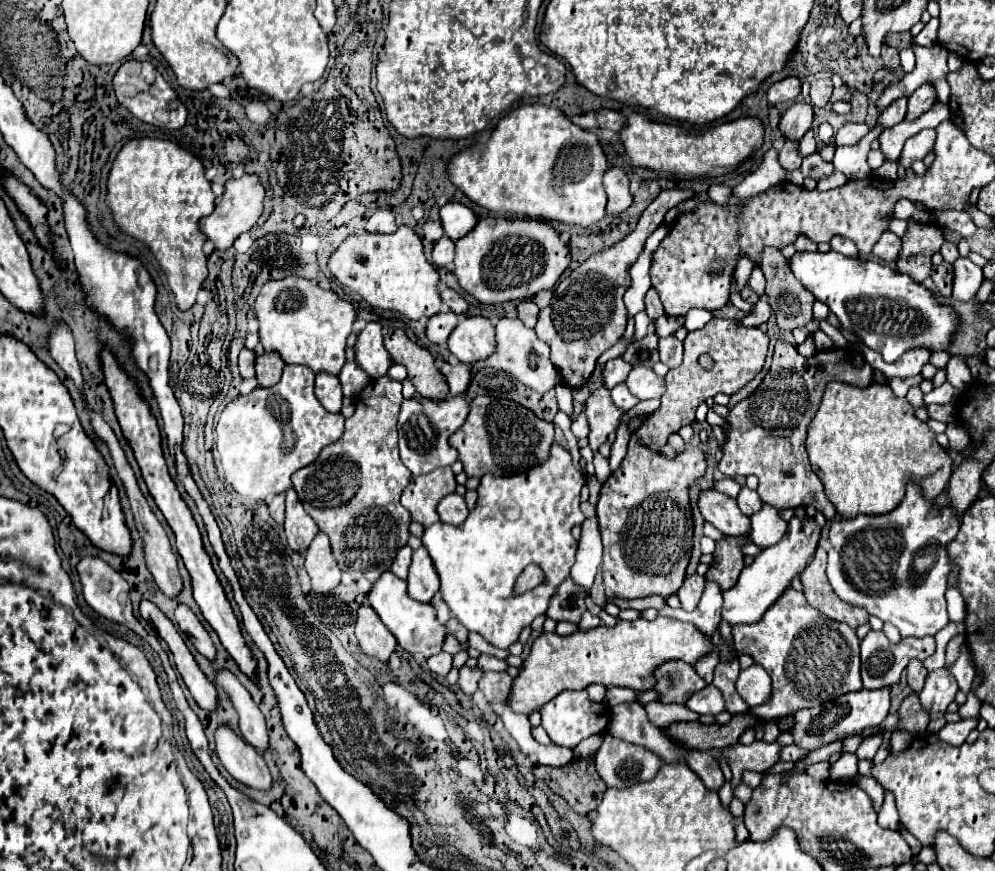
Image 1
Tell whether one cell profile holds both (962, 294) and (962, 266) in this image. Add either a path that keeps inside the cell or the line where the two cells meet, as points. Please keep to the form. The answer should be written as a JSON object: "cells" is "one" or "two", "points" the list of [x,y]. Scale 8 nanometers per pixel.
{"cells":"one","points":[[962,280]]}

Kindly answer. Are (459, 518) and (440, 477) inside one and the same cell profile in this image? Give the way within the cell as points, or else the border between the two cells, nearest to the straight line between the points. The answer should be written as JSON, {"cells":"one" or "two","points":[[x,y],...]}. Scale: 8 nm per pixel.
{"cells":"two","points":[[440,521],[439,514],[437,514],[437,506],[439,505],[439,502],[443,498],[445,498],[445,496],[448,496],[449,494],[455,492]]}

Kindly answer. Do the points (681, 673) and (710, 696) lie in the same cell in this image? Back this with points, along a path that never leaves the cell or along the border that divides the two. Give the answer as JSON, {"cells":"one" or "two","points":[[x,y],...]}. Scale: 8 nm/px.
{"cells":"two","points":[[684,705],[684,703],[697,690],[702,690],[703,688],[705,688],[705,686],[708,685]]}

